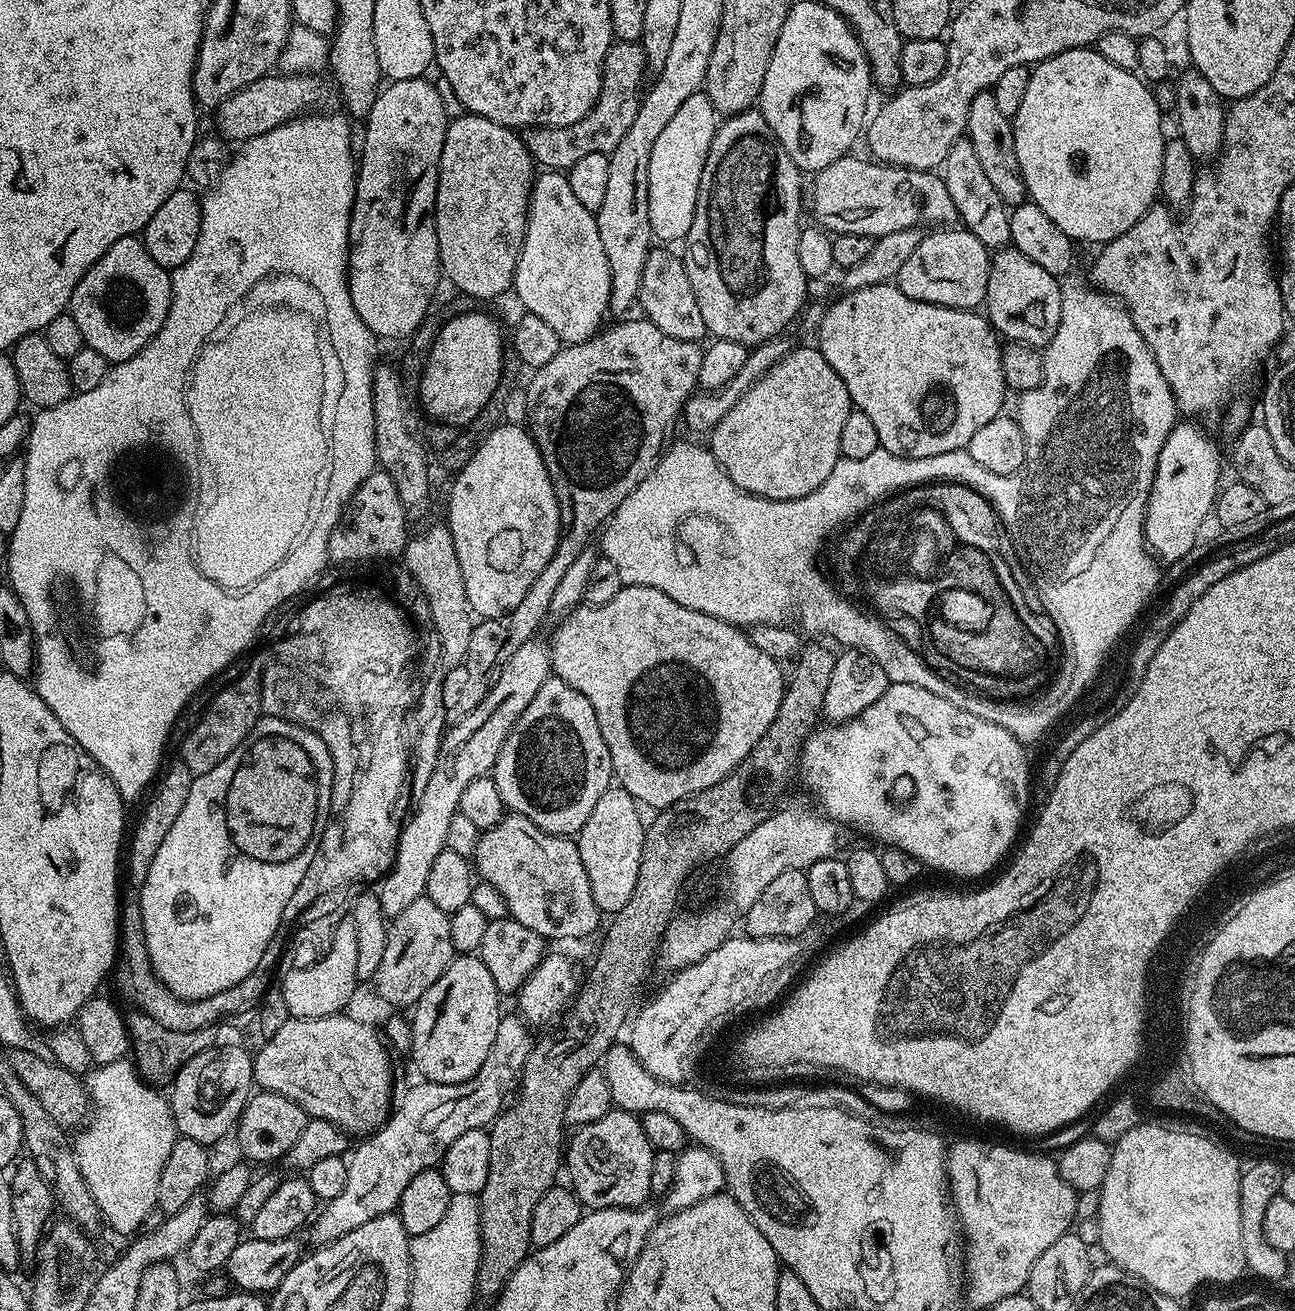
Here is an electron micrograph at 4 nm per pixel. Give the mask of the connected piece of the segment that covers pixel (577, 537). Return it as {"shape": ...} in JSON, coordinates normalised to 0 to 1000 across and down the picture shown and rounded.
{"shape":[[[488,243],[480,243],[482,244],[480,247],[476,247],[469,252],[468,250],[458,256],[456,259],[451,259],[449,262],[433,264],[431,270],[428,270],[428,273],[425,273],[425,276],[422,276],[422,279],[415,281],[410,285],[411,291],[409,291],[410,287],[407,291],[406,310],[408,310],[408,319],[406,326],[411,330],[411,336],[415,340],[415,343],[422,352],[422,359],[425,362],[425,368],[429,375],[431,389],[432,390],[432,413],[429,417],[429,422],[425,426],[425,429],[422,429],[422,432],[419,432],[419,438],[415,438],[415,441],[412,441],[412,447],[409,447],[409,450],[406,450],[405,455],[403,455],[403,459],[400,459],[400,462],[397,462],[395,467],[393,467],[392,470],[371,472],[365,478],[363,484],[363,493],[358,500],[358,507],[348,510],[342,516],[341,535],[343,536],[344,549],[347,553],[352,552],[360,545],[363,545],[363,542],[366,542],[372,535],[372,532],[375,532],[375,529],[380,526],[380,519],[383,513],[389,509],[389,506],[394,502],[394,499],[397,499],[397,496],[400,496],[400,493],[403,493],[408,488],[412,487],[415,484],[414,481],[416,481],[417,475],[422,471],[424,472],[425,459],[428,456],[428,450],[437,438],[437,434],[443,429],[443,426],[446,426],[446,423],[449,423],[451,418],[455,417],[458,414],[459,410],[464,405],[465,400],[470,394],[474,392],[476,387],[491,373],[493,368],[496,368],[496,365],[499,365],[499,362],[502,362],[502,359],[505,359],[505,355],[510,352],[510,348],[514,344],[514,339],[517,338],[516,332],[521,328],[522,323],[524,326],[524,321],[526,320],[529,307],[531,306],[532,302],[538,298],[541,293],[544,265],[536,259],[524,259],[524,258],[517,258],[517,255],[511,255],[511,252],[508,252],[508,249],[505,249],[505,246],[502,246],[500,243],[493,243],[494,244],[485,243]]]}

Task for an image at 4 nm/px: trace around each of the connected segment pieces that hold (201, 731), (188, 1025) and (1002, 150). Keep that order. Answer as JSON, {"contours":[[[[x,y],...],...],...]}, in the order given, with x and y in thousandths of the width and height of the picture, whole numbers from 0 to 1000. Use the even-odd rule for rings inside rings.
{"contours":[[[[189,509],[186,516],[180,522],[176,522],[161,537],[158,547],[148,555],[148,559],[142,564],[139,571],[141,585],[146,586],[149,593],[159,590],[188,566],[190,560],[193,560],[195,546],[198,546],[198,513]]],[[[90,735],[86,741],[87,746],[90,757],[99,766],[98,768],[115,773],[119,780],[127,783],[128,786],[146,786],[164,783],[168,781],[168,779],[171,775],[178,775],[184,772],[187,773],[198,767],[198,764],[195,761],[195,745],[193,744],[191,744],[187,749],[173,755],[173,760],[168,757],[163,759],[162,761],[153,763],[137,761],[124,750],[117,738],[103,740],[103,738],[93,738]]],[[[761,69],[752,75],[752,78],[749,78],[746,105],[752,111],[752,117],[755,117],[757,126],[768,145],[771,145],[771,151],[774,151],[778,157],[792,155],[794,146],[789,136],[789,127],[786,127],[786,117],[783,114],[781,92],[774,87],[766,69]]]]}

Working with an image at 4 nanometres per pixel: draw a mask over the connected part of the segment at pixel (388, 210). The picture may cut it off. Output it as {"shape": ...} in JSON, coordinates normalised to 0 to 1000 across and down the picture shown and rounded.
{"shape":[[[317,59],[316,61],[304,61],[299,66],[294,66],[290,72],[290,77],[286,84],[281,98],[281,120],[276,122],[276,133],[275,136],[275,150],[272,155],[272,166],[269,170],[269,217],[270,230],[273,230],[273,236],[280,246],[291,258],[297,256],[300,259],[309,259],[311,256],[317,257],[323,249],[328,246],[331,234],[334,232],[334,225],[337,223],[337,216],[341,214],[340,203],[340,191],[338,191],[338,178],[337,178],[337,140],[341,121],[343,103],[346,98],[347,89],[344,82],[344,74],[331,62],[331,59]]]}

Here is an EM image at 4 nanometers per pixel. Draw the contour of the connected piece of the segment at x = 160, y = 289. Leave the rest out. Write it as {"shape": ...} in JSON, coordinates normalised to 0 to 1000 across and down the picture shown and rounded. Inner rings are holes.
{"shape":[[[107,179],[91,182],[76,201],[60,215],[54,240],[63,252],[67,265],[76,267],[84,276],[99,275],[125,252],[133,230],[131,205],[122,203]]]}

